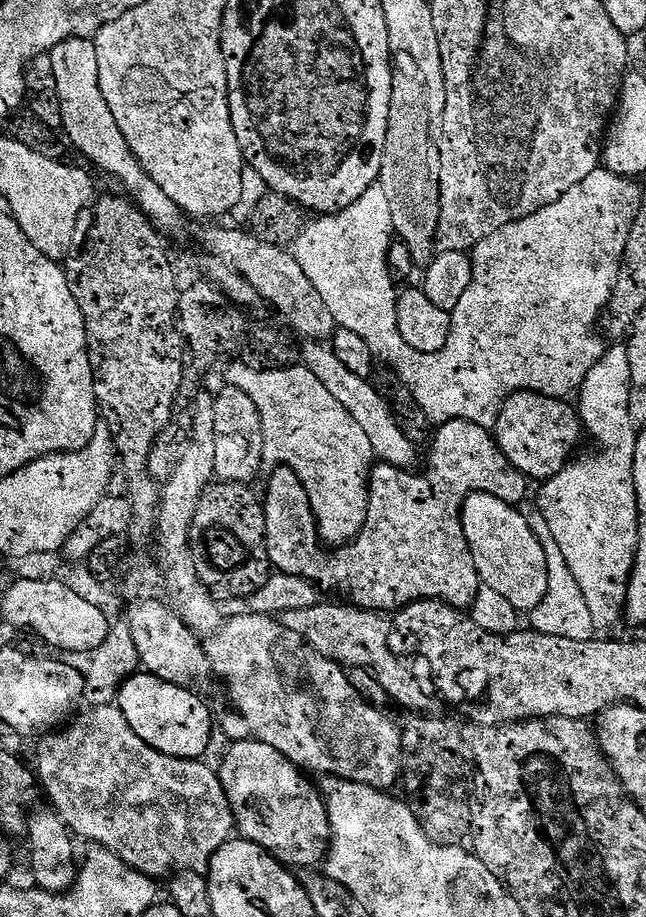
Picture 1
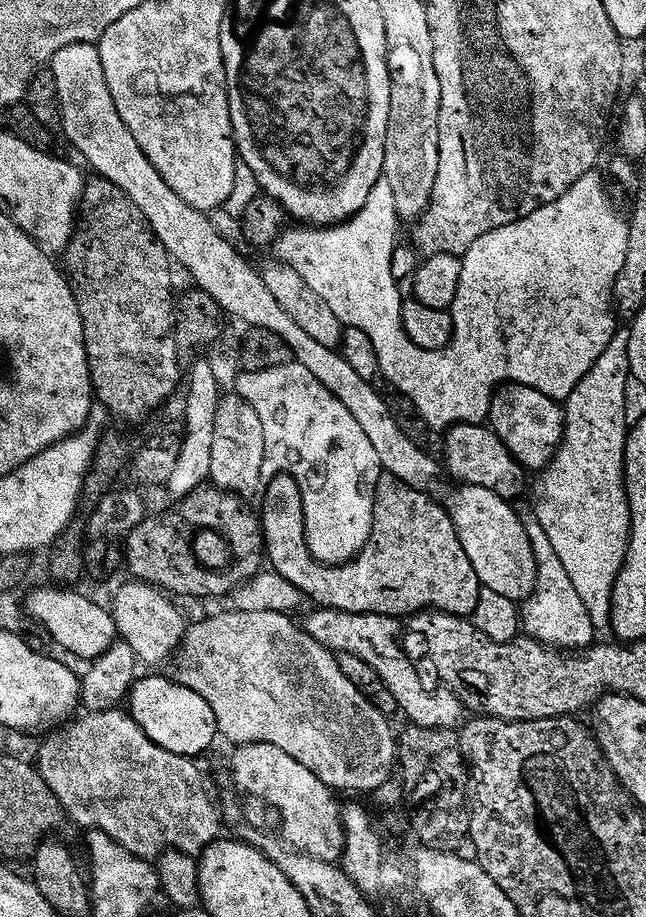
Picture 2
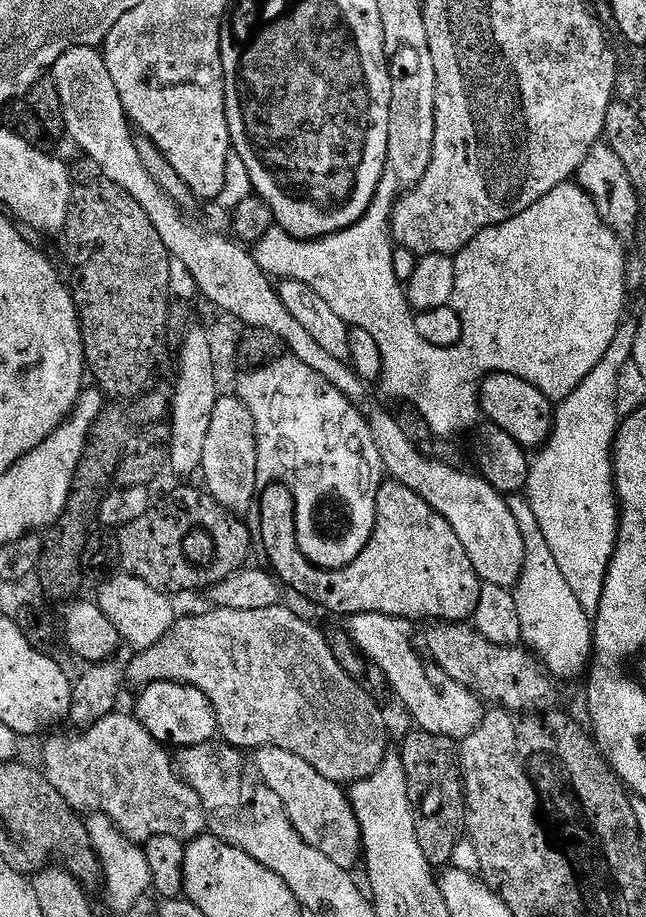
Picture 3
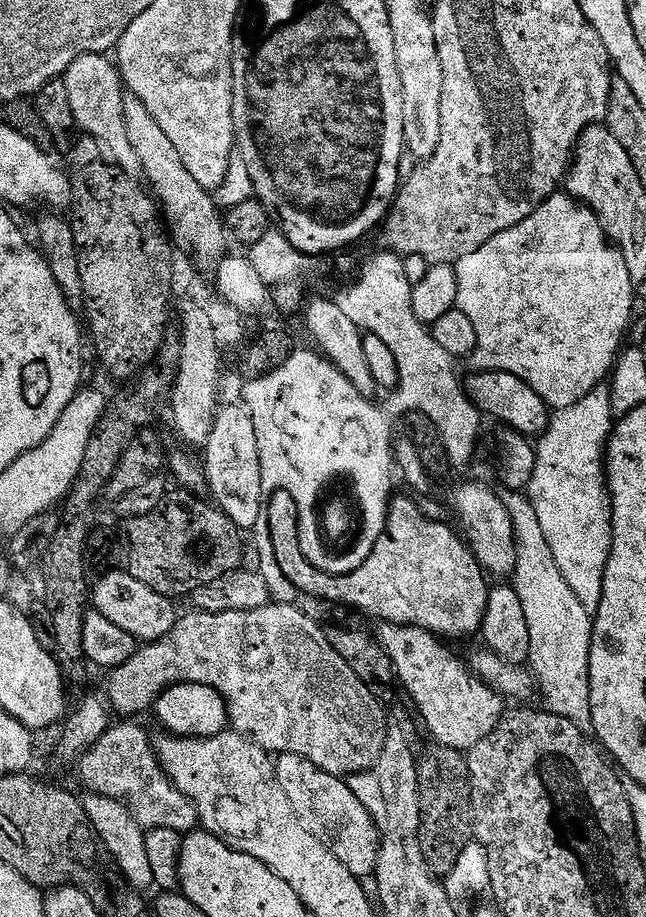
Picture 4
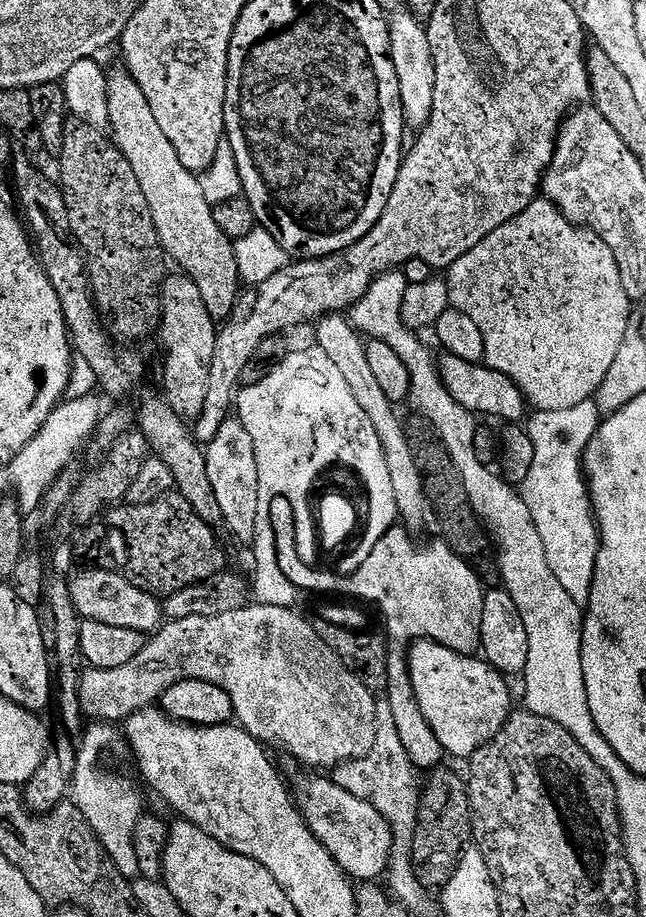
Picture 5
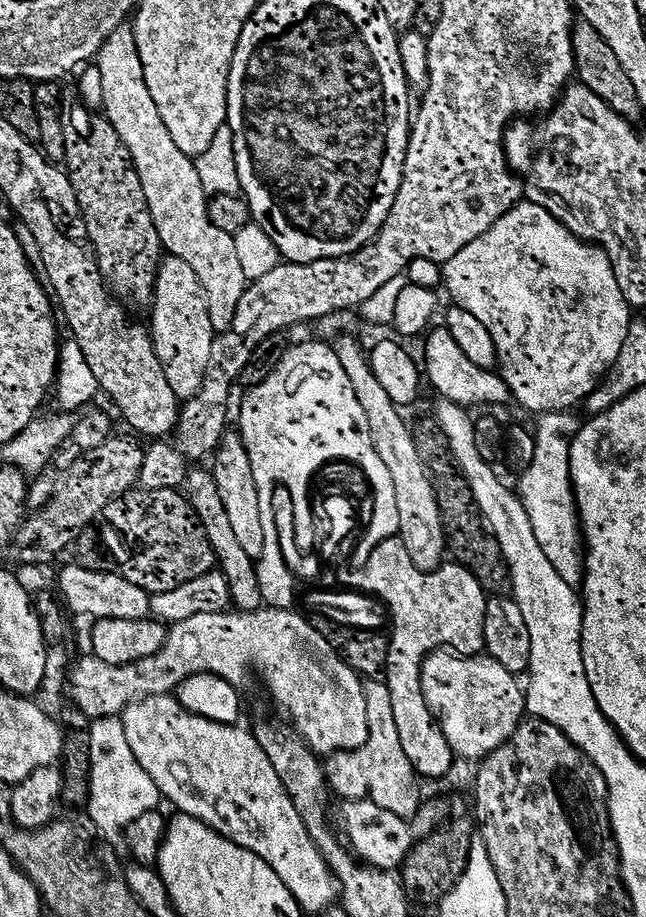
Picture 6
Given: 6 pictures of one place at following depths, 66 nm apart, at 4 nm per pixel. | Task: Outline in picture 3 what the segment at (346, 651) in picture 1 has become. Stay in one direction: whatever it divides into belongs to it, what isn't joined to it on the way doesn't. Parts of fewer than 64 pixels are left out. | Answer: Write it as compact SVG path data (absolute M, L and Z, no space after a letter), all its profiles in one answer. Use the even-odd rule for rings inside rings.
M358 614L357 616L347 617L346 624L348 624L349 638L380 667L381 674L388 679L389 686L396 691L396 696L404 703L405 710L412 715L412 720L416 723L413 725L419 731L438 734L462 742L470 734L474 734L474 730L478 730L478 726L484 721L486 715L485 701L475 696L470 690L466 690L466 686L462 686L453 680L441 679L440 685L436 685L432 681L432 676L428 673L423 658L416 653L416 644L412 641L416 636L417 628L413 621L394 618L386 614Z

